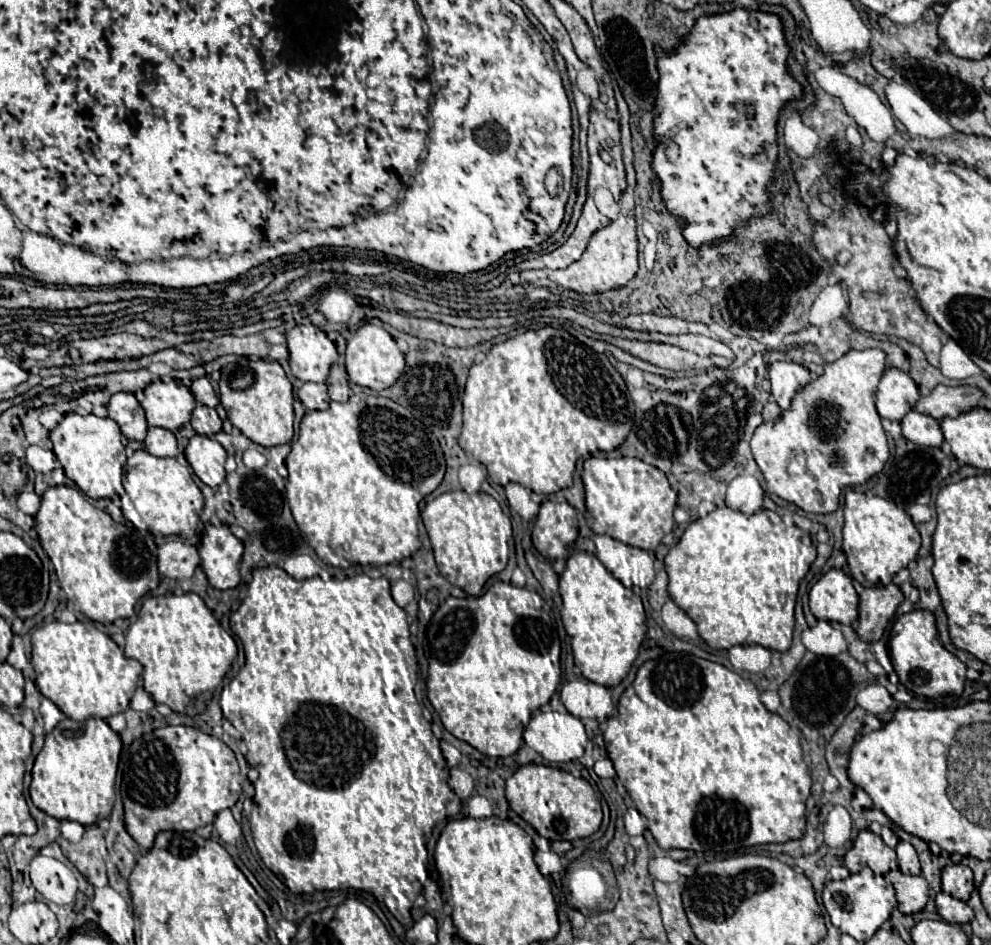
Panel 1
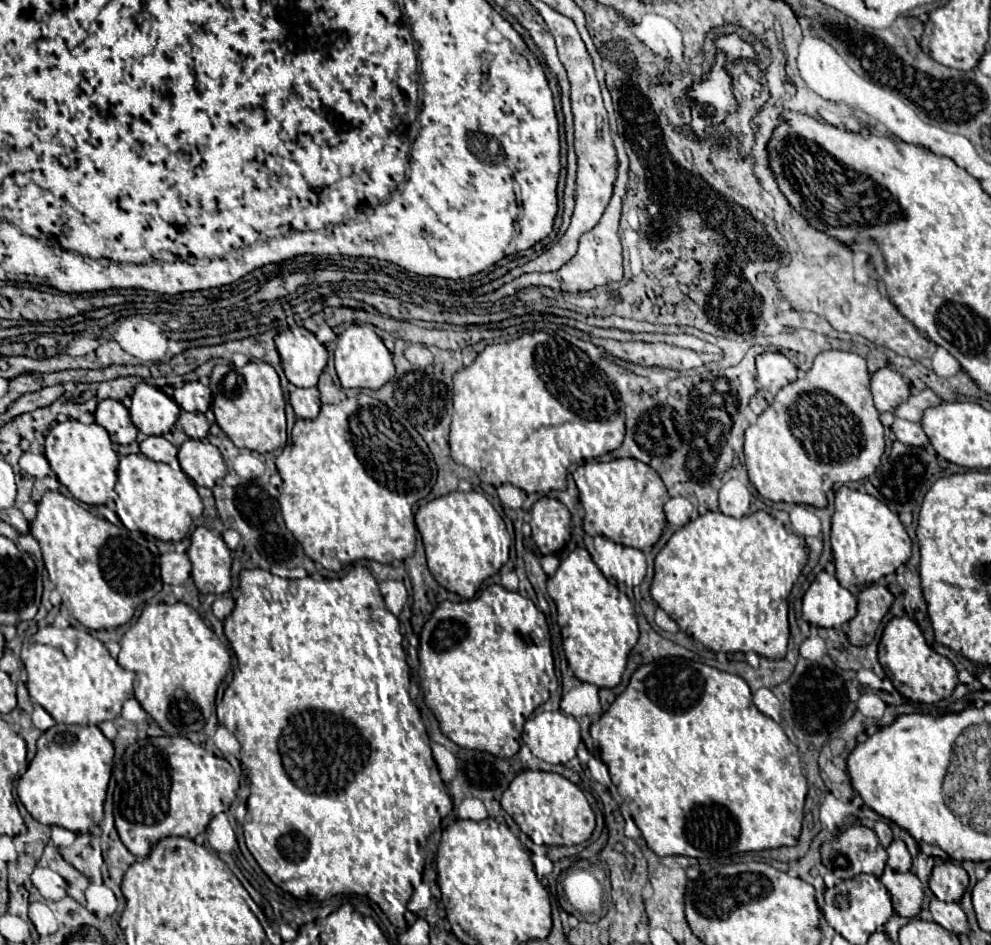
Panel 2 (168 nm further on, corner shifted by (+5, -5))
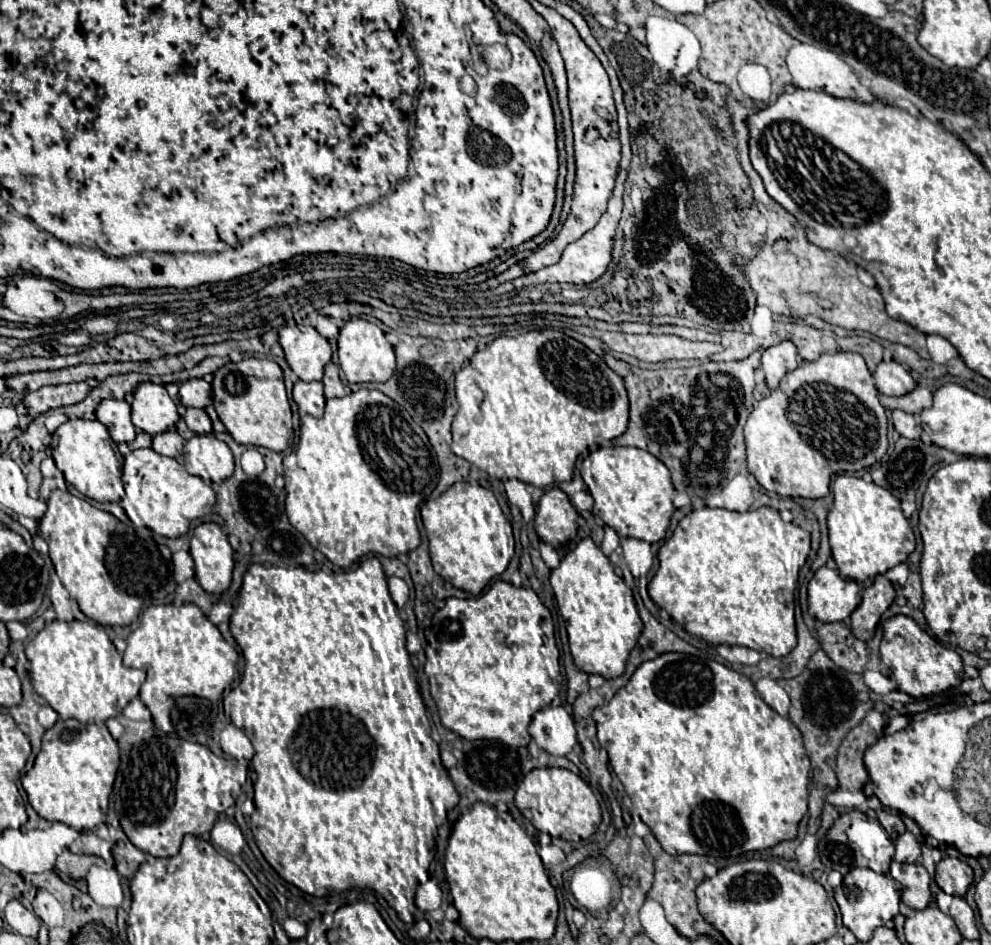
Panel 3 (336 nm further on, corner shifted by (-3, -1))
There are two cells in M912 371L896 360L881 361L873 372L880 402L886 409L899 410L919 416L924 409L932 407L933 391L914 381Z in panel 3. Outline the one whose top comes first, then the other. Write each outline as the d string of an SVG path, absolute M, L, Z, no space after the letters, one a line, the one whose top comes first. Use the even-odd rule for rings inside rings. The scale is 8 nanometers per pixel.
M896 360L881 361L873 372L873 380L879 394L887 397L906 395L917 387L918 379L914 381L912 371Z
M918 383L917 387L906 395L887 397L879 394L879 398L886 409L904 411L918 417L922 410L932 407L933 391Z

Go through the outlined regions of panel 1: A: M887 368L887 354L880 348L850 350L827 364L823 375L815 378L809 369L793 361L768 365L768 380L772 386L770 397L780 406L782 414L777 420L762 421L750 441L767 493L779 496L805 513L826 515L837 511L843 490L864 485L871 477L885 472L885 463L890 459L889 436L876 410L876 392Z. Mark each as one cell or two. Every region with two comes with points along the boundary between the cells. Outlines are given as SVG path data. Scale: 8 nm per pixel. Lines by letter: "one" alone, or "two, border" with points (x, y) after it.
A: two, border (813, 377), (796, 392), (789, 408), (782, 411)

